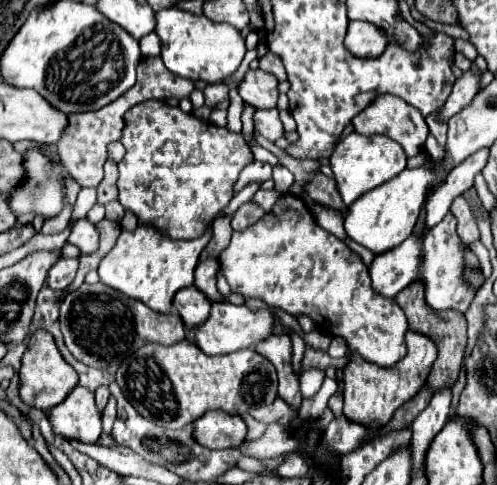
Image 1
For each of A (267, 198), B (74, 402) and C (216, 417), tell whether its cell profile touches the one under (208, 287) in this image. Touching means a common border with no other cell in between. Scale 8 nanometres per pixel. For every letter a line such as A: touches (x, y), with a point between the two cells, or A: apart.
A: apart
B: apart
C: apart

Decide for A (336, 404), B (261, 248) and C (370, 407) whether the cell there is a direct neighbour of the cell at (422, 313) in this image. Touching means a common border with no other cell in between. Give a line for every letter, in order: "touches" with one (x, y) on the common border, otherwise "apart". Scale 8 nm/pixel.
A: apart
B: touches (403, 312)
C: touches (436, 349)

